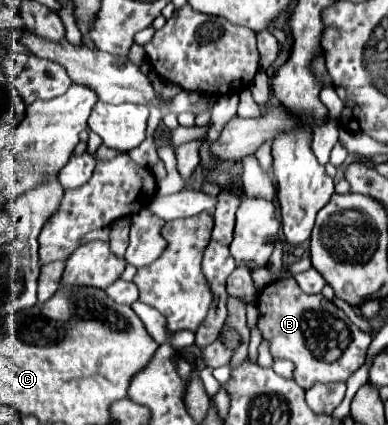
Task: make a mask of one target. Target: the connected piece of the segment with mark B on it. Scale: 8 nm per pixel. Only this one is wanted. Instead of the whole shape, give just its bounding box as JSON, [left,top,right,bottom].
[257,278,371,390]

